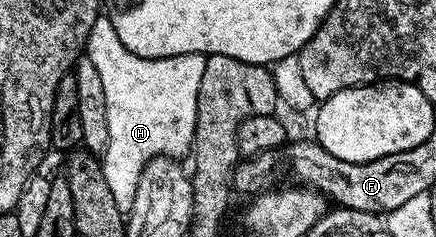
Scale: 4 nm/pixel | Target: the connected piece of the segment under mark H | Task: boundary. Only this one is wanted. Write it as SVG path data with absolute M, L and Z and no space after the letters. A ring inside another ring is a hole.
M100 16L90 30L87 57L103 79L107 100L107 148L100 155L103 176L121 213L133 210L139 176L152 158L184 159L190 153L197 119L199 80L203 80L206 55L184 54L166 58L140 58L123 48L108 16Z

